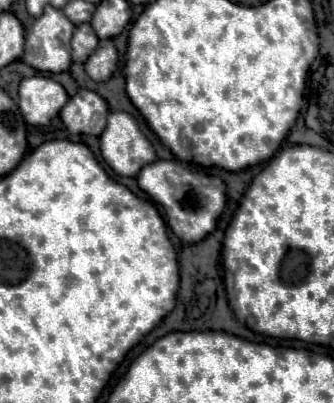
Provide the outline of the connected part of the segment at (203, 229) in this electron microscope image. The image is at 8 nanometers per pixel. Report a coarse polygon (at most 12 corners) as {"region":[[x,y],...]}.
{"region":[[177,159],[137,175],[171,231],[197,243],[227,202],[220,178]]}

